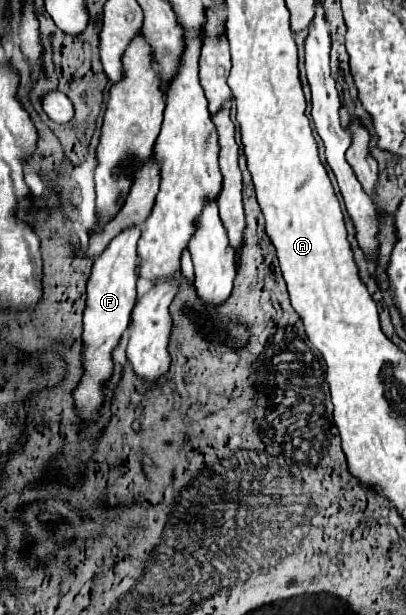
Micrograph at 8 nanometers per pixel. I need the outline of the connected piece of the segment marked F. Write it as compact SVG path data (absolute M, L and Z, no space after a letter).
M138 226L124 228L112 242L94 258L88 278L88 298L84 310L84 368L86 374L74 392L76 410L82 418L94 418L102 404L104 384L112 376L112 350L120 342L122 332L130 324L130 312L136 302L136 244L140 238Z

